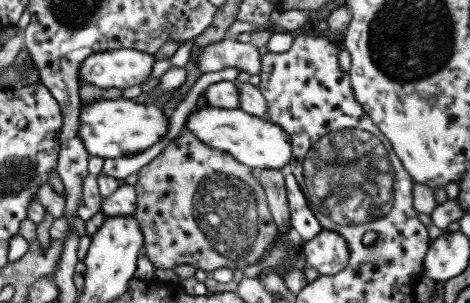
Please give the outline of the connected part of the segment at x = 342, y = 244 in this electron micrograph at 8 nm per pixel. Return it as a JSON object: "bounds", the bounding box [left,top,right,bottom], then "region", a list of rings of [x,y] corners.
{"bounds":[301,229,350,277],"region":[[[324,229],[301,245],[301,255],[321,277],[333,277],[340,273],[348,265],[350,257],[344,236]]]}

